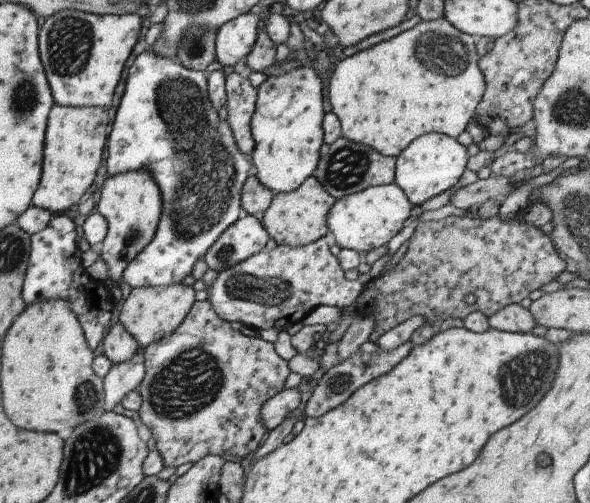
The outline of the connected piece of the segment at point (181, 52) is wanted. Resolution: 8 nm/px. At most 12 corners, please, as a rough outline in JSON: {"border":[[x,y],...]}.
{"border":[[193,24],[183,30],[176,59],[204,72],[215,59],[217,28]]}

